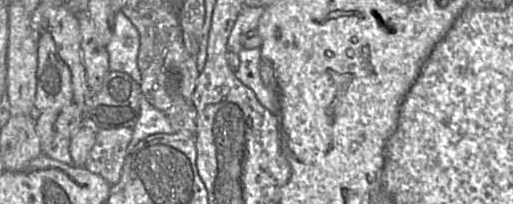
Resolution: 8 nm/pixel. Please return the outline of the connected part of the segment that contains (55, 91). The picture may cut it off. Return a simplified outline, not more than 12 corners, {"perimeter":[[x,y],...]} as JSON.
{"perimeter":[[51,34],[37,41],[37,112],[73,103],[70,69]]}

